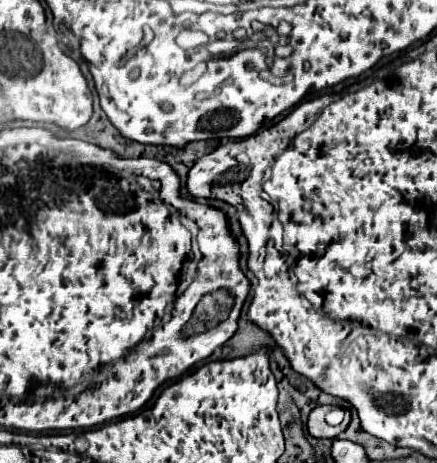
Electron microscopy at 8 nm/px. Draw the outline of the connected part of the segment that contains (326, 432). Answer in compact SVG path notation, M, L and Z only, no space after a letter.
M315 406L309 414L309 420L307 420L307 430L311 436L315 438L337 438L351 422L351 414L347 412L345 420L339 424L339 426L329 426L325 422L325 414L331 410L331 406Z

